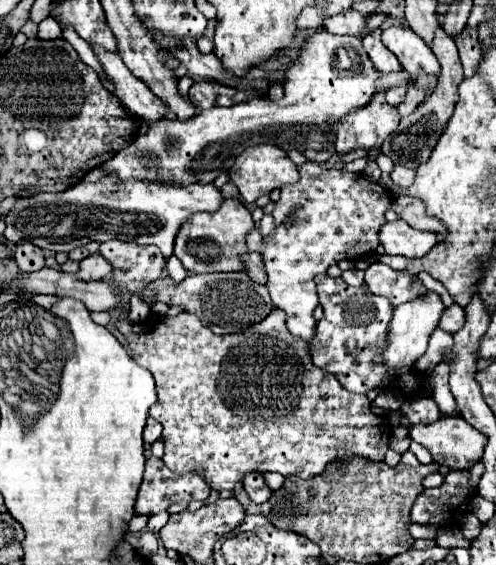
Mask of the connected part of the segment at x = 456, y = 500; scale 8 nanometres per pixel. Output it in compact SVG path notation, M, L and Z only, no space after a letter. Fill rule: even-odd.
M454 470L448 476L444 477L444 482L438 488L425 489L414 502L412 506L412 522L416 524L438 524L444 526L446 524L446 516L452 511L458 511L461 504L468 504L472 498L474 490L468 488L468 472L466 470Z

